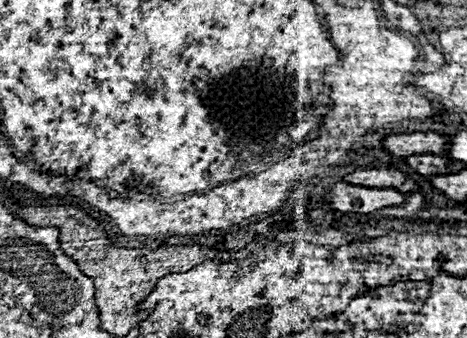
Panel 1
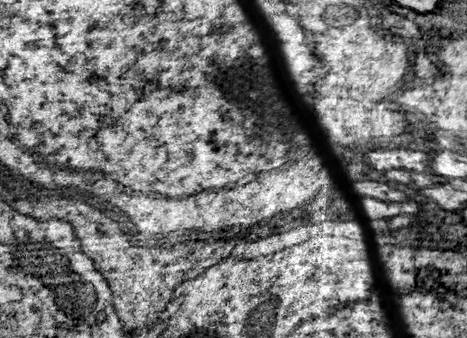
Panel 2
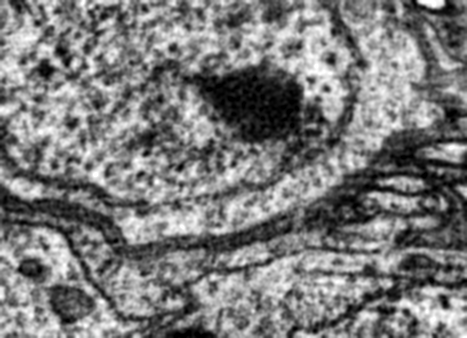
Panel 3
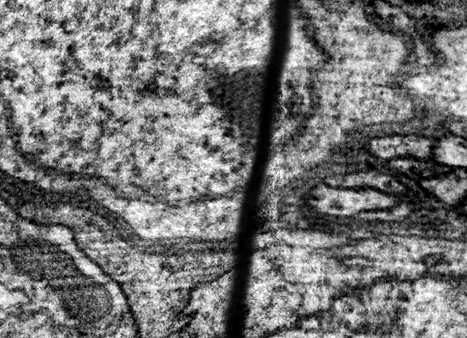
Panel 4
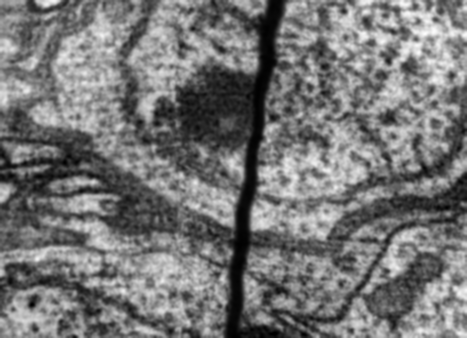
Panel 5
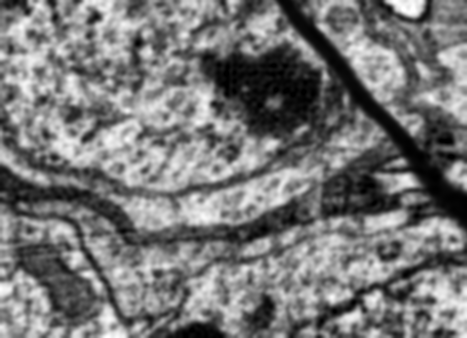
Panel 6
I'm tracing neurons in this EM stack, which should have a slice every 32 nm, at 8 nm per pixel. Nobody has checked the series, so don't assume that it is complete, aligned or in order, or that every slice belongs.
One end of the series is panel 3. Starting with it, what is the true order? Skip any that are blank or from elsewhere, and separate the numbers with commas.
3, 5, 6, 2, 4, 1

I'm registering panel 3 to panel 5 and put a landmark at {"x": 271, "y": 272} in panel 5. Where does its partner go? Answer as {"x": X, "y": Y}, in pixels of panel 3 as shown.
{"x": 178, "y": 275}

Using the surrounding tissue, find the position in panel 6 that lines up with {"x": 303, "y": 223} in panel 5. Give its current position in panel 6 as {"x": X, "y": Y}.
{"x": 158, "y": 217}

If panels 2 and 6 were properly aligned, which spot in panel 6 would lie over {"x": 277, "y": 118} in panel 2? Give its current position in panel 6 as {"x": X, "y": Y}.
{"x": 268, "y": 114}

